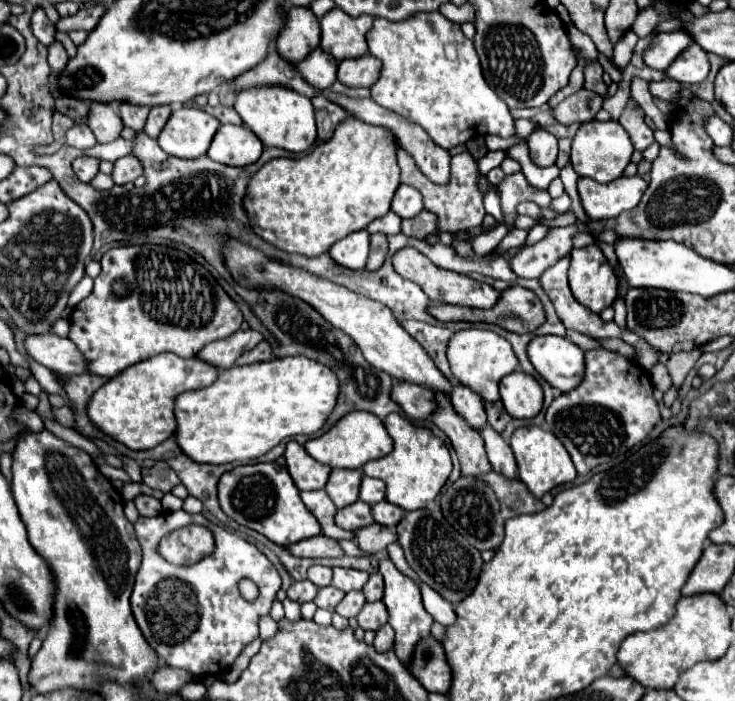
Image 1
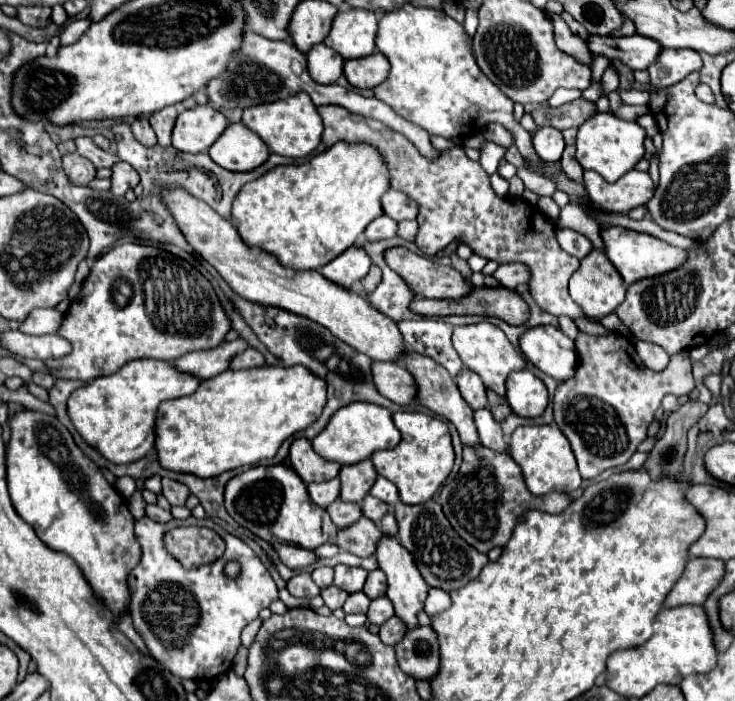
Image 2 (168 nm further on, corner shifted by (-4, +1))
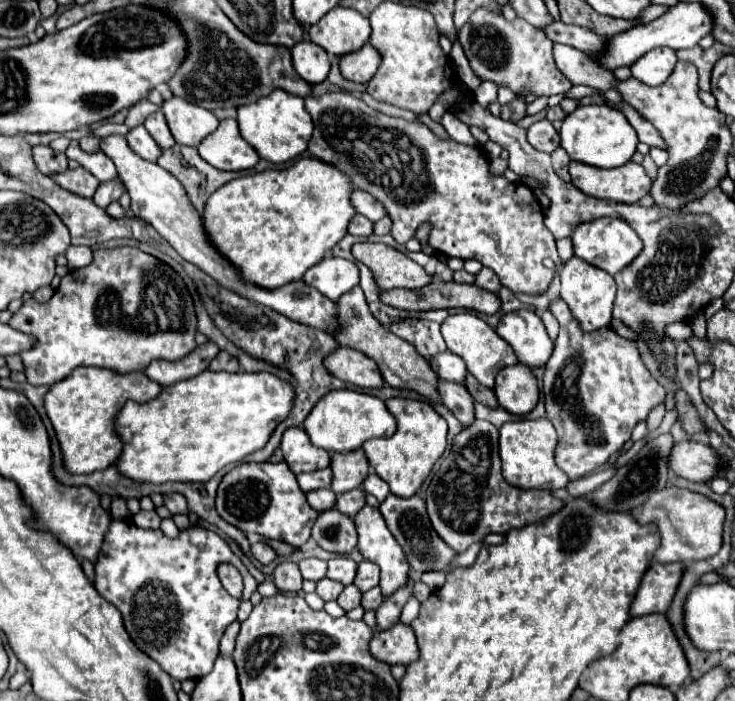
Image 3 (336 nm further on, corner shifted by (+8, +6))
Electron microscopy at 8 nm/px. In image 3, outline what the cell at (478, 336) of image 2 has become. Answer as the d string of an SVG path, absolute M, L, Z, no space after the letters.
M462 312L462 314L454 314L450 318L446 318L442 322L442 336L446 340L446 346L450 352L454 352L456 356L460 356L466 362L468 372L482 384L488 388L494 388L494 378L496 374L504 368L504 366L512 366L518 362L512 346L508 346L508 342L504 342L482 318L470 314L470 312Z

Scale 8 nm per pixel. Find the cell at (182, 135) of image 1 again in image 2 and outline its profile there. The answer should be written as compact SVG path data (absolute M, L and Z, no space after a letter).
M208 105L186 109L176 119L172 133L172 147L188 153L208 151L210 145L222 135L226 127L228 119Z

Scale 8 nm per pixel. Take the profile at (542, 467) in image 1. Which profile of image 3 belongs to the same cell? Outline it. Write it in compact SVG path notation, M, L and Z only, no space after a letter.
M526 418L516 422L506 422L500 428L500 458L502 458L502 474L506 482L524 490L566 488L570 480L554 462L556 444L558 444L558 434L548 418L538 418L538 420Z

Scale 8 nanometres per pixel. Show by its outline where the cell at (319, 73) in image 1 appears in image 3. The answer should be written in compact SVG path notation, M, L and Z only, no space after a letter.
M302 40L292 48L292 64L300 74L300 78L304 78L310 84L326 80L330 70L328 54L310 40Z

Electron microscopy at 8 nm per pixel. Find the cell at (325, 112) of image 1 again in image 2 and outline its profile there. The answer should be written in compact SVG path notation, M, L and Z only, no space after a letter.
M338 105L318 107L324 121L322 145L332 147L338 141L372 145L386 161L390 173L390 187L406 193L418 203L418 235L416 245L424 255L436 257L452 241L468 245L476 255L496 263L524 263L530 269L528 291L542 311L556 317L566 315L570 319L582 317L580 307L568 295L568 279L578 267L578 259L568 255L556 241L554 223L540 213L540 209L522 197L498 197L492 193L490 177L478 161L468 159L462 147L440 151L432 161L420 155L416 145L398 131L392 131L376 119L350 113Z

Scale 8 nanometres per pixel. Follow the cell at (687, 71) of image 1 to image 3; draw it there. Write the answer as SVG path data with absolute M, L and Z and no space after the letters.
M654 48L646 52L642 58L638 58L630 66L630 70L632 70L632 76L638 78L640 82L646 82L648 86L658 86L672 74L676 62L678 62L676 50Z

